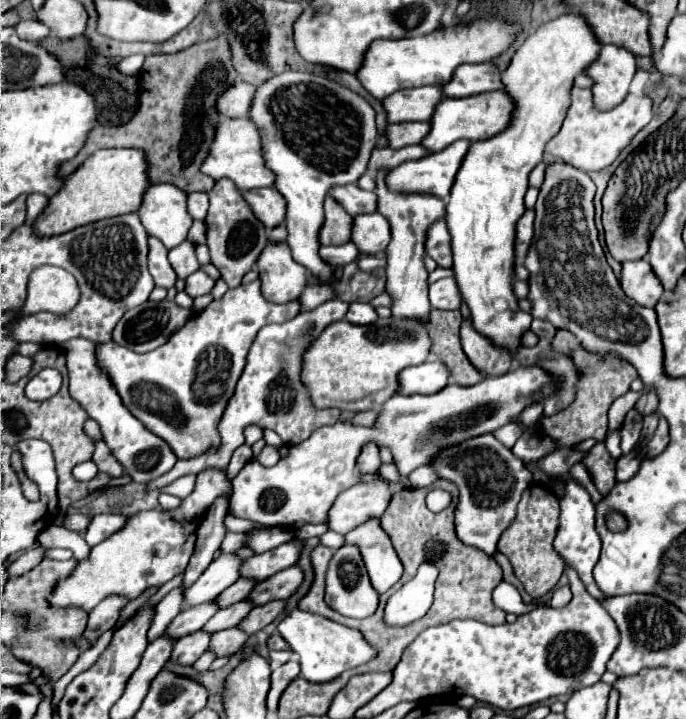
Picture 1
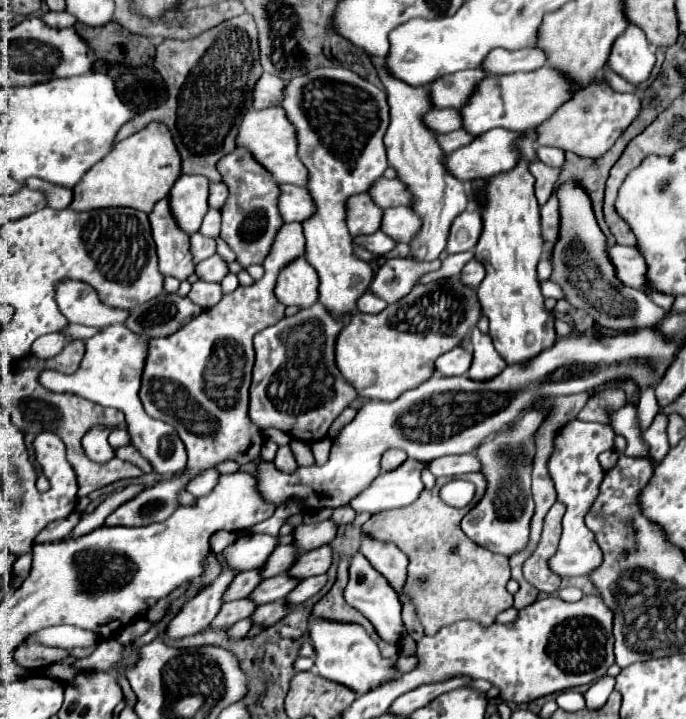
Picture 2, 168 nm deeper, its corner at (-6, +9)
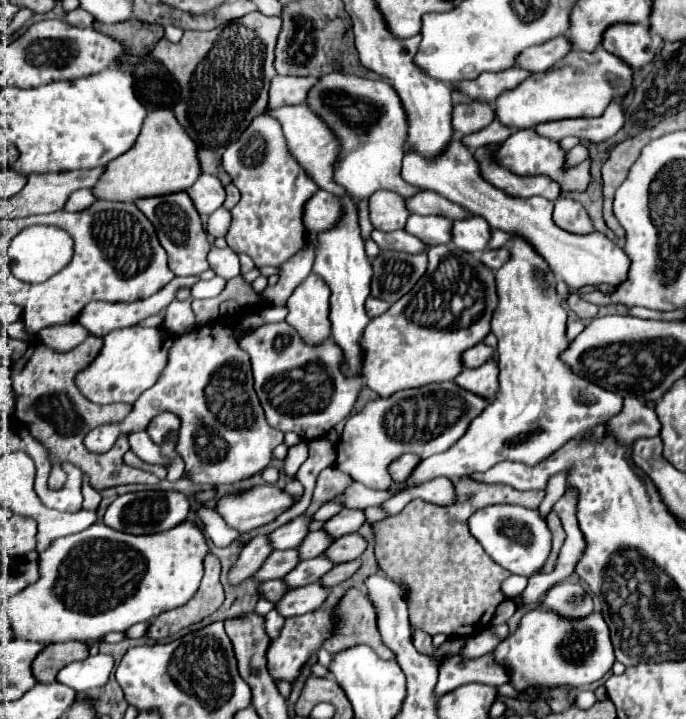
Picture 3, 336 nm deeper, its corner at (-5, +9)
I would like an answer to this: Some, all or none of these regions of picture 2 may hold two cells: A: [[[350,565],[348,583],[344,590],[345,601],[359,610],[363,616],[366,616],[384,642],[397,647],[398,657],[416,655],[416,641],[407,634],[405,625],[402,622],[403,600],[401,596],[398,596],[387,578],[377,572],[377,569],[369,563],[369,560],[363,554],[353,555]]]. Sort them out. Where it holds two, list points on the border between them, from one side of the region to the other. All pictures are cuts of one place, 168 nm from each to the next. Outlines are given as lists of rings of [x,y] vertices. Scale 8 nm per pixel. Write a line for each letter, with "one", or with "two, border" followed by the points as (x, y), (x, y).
A: one

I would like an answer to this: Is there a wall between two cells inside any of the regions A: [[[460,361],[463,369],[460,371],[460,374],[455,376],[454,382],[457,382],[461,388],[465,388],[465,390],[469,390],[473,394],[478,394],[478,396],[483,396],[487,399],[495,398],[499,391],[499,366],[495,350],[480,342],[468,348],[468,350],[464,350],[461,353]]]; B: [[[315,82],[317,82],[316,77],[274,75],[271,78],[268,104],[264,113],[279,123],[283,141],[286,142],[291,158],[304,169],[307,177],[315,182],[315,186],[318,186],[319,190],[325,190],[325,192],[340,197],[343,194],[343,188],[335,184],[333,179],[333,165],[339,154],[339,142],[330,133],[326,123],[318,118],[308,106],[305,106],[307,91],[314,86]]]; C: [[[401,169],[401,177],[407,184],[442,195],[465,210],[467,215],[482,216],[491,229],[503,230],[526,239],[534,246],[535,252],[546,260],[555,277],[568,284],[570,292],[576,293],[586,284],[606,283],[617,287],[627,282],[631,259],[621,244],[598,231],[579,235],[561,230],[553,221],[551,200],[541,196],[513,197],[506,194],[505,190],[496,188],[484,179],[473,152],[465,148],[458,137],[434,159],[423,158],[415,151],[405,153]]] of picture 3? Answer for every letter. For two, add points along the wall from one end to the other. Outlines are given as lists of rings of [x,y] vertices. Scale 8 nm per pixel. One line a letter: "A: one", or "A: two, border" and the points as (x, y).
A: two, border (494, 356), (491, 356), (476, 367), (463, 369)
B: two, border (304, 103), (281, 105), (267, 109)
C: one

